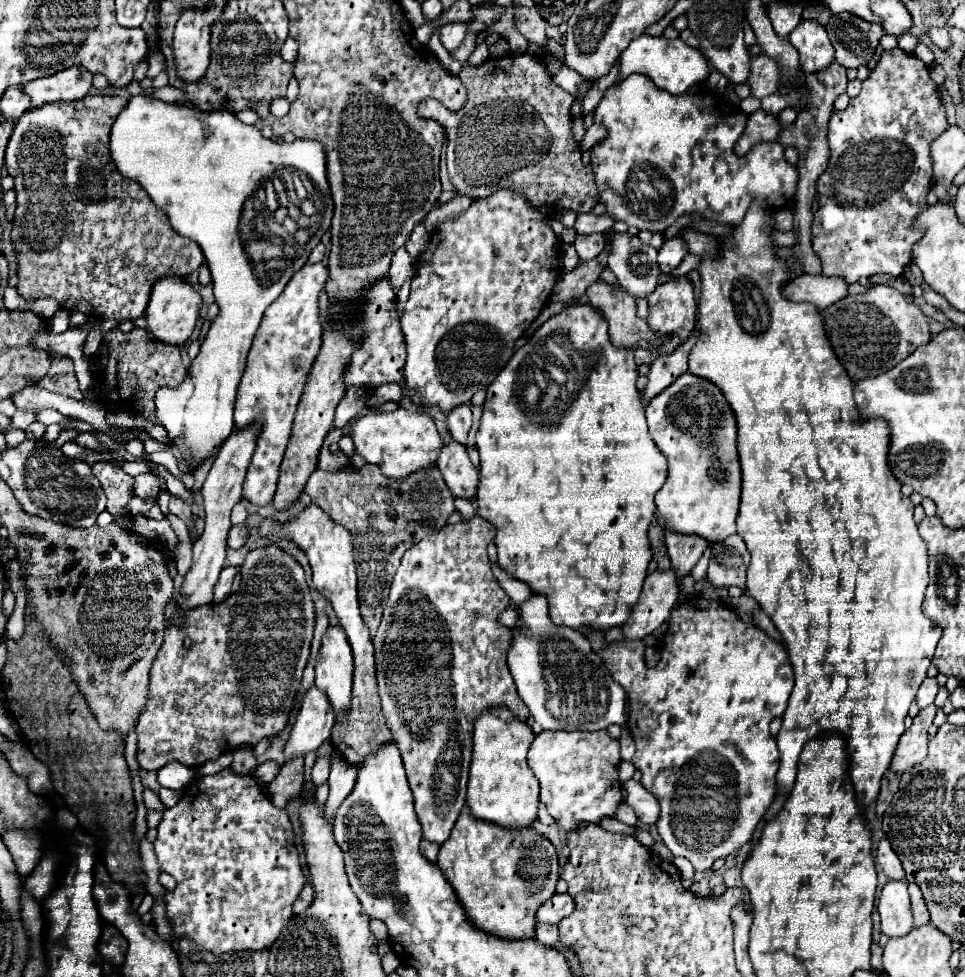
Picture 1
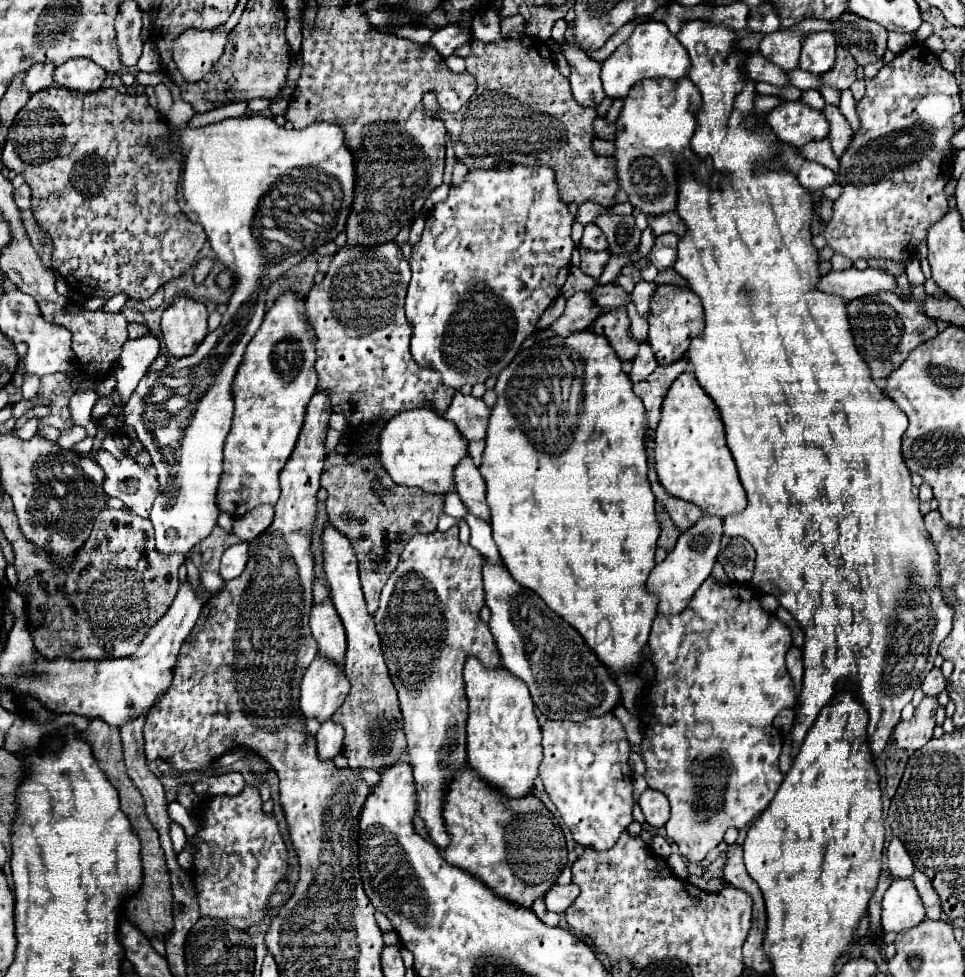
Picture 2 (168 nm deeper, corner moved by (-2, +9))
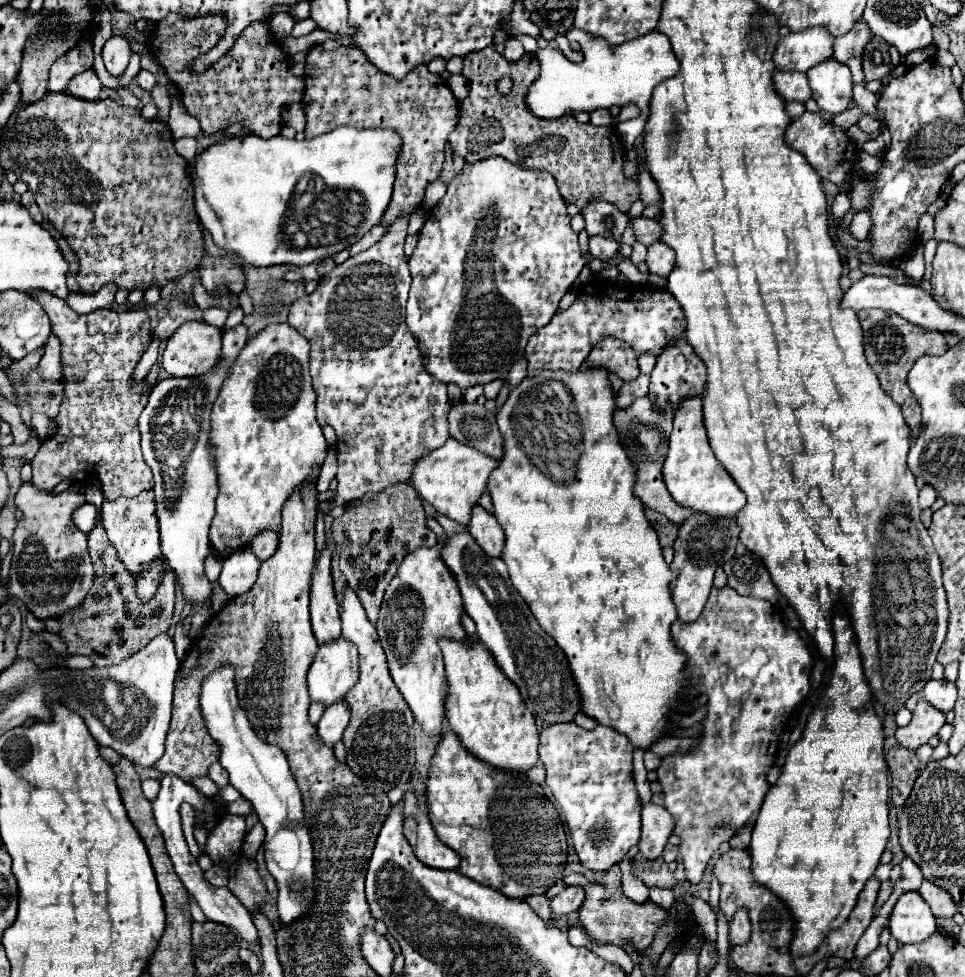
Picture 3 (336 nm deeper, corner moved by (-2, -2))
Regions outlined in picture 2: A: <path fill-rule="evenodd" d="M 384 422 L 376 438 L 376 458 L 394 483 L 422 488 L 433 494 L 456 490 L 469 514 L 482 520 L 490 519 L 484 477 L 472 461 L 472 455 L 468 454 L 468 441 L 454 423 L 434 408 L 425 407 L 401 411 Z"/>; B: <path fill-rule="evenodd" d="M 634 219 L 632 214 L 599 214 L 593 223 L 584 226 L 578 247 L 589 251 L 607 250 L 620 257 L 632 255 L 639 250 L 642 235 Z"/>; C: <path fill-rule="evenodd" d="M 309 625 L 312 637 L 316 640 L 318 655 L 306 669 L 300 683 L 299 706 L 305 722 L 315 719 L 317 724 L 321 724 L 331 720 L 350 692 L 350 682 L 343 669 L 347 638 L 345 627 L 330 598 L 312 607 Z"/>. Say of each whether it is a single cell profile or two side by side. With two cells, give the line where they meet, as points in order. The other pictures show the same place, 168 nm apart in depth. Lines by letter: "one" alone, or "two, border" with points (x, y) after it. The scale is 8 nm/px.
A: two, border (467, 454), (452, 469), (452, 480), (455, 489)
B: two, border (593, 223), (601, 230), (605, 237), (607, 249)
C: two, border (318, 655), (320, 654), (342, 666)

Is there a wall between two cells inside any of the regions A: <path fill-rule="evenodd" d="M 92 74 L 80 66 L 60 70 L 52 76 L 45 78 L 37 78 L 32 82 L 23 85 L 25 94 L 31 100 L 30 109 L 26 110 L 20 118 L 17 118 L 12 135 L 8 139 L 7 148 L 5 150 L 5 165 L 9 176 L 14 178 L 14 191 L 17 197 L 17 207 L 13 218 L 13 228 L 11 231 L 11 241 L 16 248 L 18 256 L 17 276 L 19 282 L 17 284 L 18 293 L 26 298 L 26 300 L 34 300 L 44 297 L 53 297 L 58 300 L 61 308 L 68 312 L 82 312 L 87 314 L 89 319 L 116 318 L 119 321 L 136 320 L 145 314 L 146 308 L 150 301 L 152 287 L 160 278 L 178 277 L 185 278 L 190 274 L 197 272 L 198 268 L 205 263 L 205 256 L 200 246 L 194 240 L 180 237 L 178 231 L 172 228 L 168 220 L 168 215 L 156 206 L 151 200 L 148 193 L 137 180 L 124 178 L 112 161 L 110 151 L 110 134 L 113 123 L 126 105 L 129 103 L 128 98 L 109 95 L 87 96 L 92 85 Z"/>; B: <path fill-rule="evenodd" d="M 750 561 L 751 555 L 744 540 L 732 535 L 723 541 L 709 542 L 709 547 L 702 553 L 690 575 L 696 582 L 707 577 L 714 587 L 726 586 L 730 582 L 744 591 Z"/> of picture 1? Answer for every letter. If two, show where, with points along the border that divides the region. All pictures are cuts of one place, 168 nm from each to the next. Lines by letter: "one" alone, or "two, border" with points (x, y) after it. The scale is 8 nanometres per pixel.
A: two, border (86, 95), (70, 101), (49, 101), (31, 107)
B: two, border (715, 542), (710, 547), (711, 554), (706, 570), (707, 576)

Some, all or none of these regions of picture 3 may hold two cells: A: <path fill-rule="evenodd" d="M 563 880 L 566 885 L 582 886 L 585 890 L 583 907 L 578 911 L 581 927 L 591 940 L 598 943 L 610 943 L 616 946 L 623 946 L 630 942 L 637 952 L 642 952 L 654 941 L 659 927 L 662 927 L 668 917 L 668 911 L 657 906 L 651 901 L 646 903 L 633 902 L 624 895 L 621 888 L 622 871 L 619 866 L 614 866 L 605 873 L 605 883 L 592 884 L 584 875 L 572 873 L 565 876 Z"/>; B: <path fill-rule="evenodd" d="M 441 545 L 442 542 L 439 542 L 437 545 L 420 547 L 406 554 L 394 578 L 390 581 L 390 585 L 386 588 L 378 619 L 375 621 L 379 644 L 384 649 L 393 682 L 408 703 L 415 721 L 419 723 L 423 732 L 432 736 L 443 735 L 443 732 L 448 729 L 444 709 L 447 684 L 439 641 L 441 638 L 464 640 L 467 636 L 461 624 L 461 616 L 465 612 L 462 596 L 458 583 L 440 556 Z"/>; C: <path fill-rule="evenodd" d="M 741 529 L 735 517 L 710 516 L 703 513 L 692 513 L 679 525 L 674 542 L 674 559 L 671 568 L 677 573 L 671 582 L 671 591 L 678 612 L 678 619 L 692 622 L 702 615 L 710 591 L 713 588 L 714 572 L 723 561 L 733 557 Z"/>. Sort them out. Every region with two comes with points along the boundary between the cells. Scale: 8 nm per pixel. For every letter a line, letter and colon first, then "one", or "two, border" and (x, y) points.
A: one
B: one
C: one

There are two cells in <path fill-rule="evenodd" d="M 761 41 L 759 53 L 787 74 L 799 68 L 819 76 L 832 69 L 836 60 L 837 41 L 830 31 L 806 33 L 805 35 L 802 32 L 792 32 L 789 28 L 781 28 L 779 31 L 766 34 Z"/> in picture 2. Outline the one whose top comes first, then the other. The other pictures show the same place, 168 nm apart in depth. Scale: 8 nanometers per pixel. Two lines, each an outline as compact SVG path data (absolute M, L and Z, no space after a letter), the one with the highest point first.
M781 28L779 31L765 35L759 44L759 53L770 63L790 74L791 71L799 68L803 38L802 32L796 33L789 28Z
M830 31L804 34L799 69L817 76L826 73L833 68L836 48L837 41Z

